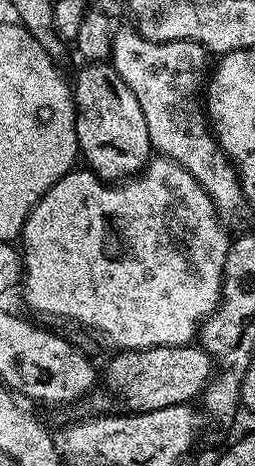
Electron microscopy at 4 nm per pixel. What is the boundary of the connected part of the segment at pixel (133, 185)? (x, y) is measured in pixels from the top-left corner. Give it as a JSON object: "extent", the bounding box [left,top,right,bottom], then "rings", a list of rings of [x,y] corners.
{"extent":[19,156,231,350],"rings":[[[154,156],[140,173],[120,182],[106,183],[93,174],[88,167],[74,167],[59,183],[43,195],[43,199],[33,210],[25,226],[21,229],[19,252],[23,266],[23,290],[25,301],[37,313],[45,317],[62,317],[65,321],[74,321],[85,329],[94,329],[107,344],[110,350],[150,349],[151,347],[173,347],[188,345],[198,336],[201,322],[209,318],[217,310],[221,301],[221,278],[227,259],[227,251],[231,244],[231,236],[225,229],[213,201],[203,191],[203,187],[187,170],[169,157]]]}

